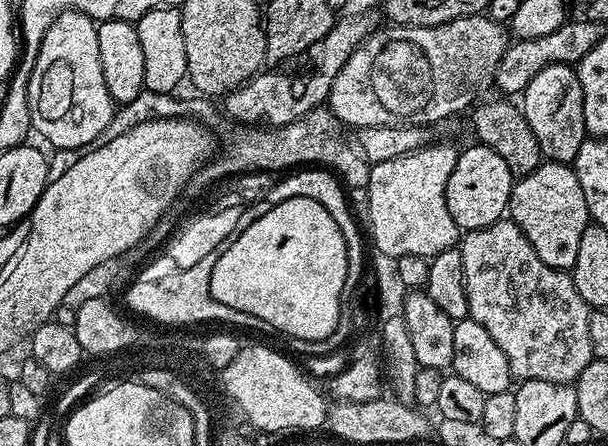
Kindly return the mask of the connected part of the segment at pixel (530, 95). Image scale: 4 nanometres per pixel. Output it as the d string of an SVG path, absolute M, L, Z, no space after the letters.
M560 62L541 68L523 89L521 109L525 120L529 120L529 128L533 128L533 136L537 136L540 155L549 162L571 164L582 142L589 136L585 128L585 104L578 69Z

